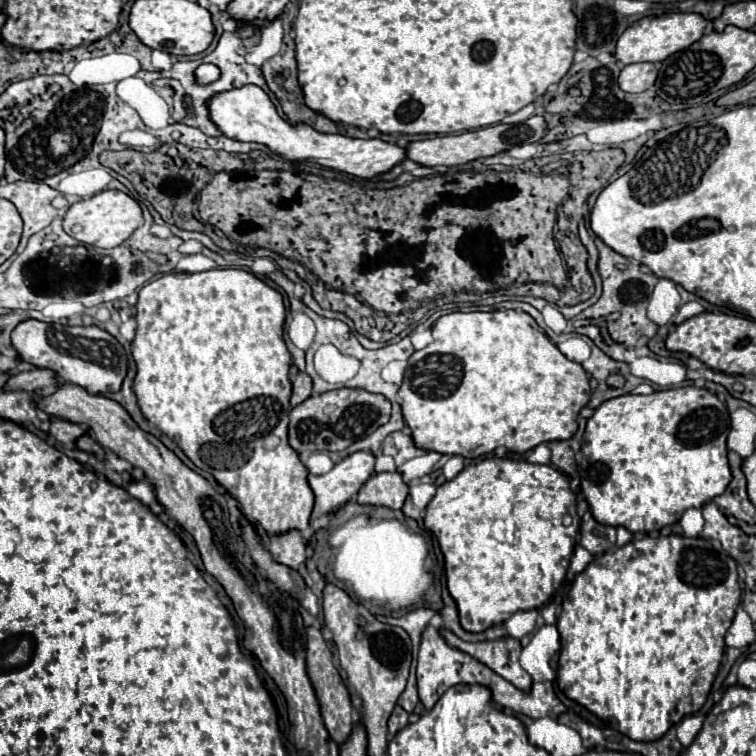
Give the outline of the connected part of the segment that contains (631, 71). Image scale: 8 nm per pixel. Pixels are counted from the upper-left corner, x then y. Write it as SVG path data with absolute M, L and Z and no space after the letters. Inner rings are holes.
M632 63L620 71L618 85L626 93L642 93L656 81L658 69L654 63Z

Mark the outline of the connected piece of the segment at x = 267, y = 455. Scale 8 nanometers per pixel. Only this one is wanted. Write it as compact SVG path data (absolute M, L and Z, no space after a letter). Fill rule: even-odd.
M212 269L202 273L168 273L158 277L156 281L144 285L136 303L136 335L132 341L132 357L136 361L136 377L132 383L132 391L138 397L138 407L142 415L154 423L160 431L164 431L184 453L186 457L216 477L216 481L228 489L228 493L240 503L242 513L250 521L258 521L266 533L284 533L288 529L306 529L308 519L314 505L312 489L308 487L308 471L298 459L298 453L288 445L288 413L290 413L290 393L292 385L288 379L288 369L292 363L290 351L282 339L284 333L284 301L282 295L260 281L256 275L244 269Z

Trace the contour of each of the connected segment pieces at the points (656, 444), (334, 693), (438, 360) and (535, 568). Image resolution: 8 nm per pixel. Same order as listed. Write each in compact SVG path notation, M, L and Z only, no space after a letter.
M686 385L686 387L676 387L676 389L654 391L652 395L628 393L628 395L620 395L620 397L604 401L594 411L594 415L588 419L588 425L586 425L586 431L584 431L584 443L582 443L582 455L584 457L580 461L580 479L582 479L580 487L582 487L582 493L584 493L586 501L590 503L590 511L594 515L594 519L598 523L604 523L604 525L614 525L614 527L622 525L632 533L650 533L650 531L658 531L658 529L662 529L666 525L676 523L686 509L702 507L704 503L712 501L716 495L722 495L724 489L728 487L730 479L732 479L730 467L728 467L728 457L726 457L726 453L728 453L726 451L728 429L730 429L730 415L728 415L726 405L714 393L710 393L704 387Z
M308 627L308 649L306 649L306 659L308 659L308 675L310 675L310 681L314 685L314 691L316 691L316 697L320 701L320 709L322 709L322 717L324 717L324 723L326 723L326 729L330 733L330 737L336 741L336 743L344 743L352 731L352 713L354 713L354 707L352 707L352 701L350 701L350 693L344 685L344 679L338 671L338 667L334 665L332 661L332 653L322 637L322 631L318 627Z
M494 309L494 311L472 311L472 313L446 313L442 315L434 325L432 325L432 343L426 345L420 351L414 351L408 359L408 369L404 373L404 381L398 389L398 397L402 397L402 415L406 423L412 429L412 439L416 447L428 449L428 451L438 451L446 455L462 455L466 459L476 459L480 455L486 455L494 451L496 447L506 447L514 453L524 453L528 449L534 449L540 443L550 443L558 439L570 439L576 429L578 429L578 413L580 409L590 401L590 383L586 377L586 371L582 369L580 363L570 361L552 341L550 337L538 329L536 321L524 313L524 311L514 311L514 309Z
M490 457L490 459L482 459L478 463L472 463L468 467L464 467L454 479L442 483L436 491L436 495L432 497L432 501L426 507L426 515L424 515L424 527L430 529L438 543L440 549L444 553L444 565L446 565L446 581L448 581L448 591L454 597L456 605L458 605L458 613L460 613L460 623L466 631L472 633L480 633L486 631L494 625L502 625L506 619L510 619L516 611L528 611L528 609L542 609L552 595L558 591L558 587L562 585L566 571L568 571L568 563L570 557L574 553L574 545L578 541L578 531L580 531L580 517L576 513L576 497L570 489L568 477L558 471L552 465L534 465L528 461L516 461L516 459L500 459L500 457Z

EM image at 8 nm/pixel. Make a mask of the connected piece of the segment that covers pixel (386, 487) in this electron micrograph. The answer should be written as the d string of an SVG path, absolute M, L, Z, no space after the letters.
M376 473L362 485L356 503L402 509L406 497L408 485L402 481L400 473Z

